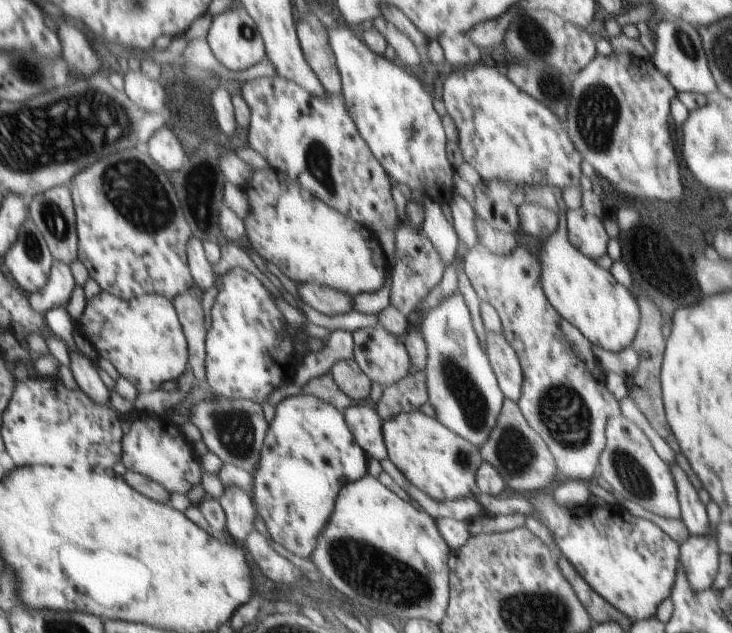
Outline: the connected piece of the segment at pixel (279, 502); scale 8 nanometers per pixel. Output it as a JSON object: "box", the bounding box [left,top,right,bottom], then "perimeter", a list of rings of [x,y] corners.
{"box":[252,393,368,558],"perimeter":[[[300,393],[297,396],[290,396],[282,400],[275,407],[275,417],[269,424],[269,431],[267,432],[265,441],[263,442],[259,465],[254,474],[252,474],[252,476],[254,476],[252,499],[263,531],[266,532],[274,541],[278,542],[278,544],[282,544],[286,550],[290,550],[290,552],[293,552],[296,556],[308,558],[317,544],[317,536],[324,531],[325,524],[328,523],[329,516],[333,512],[338,492],[340,492],[340,489],[346,483],[360,480],[360,478],[367,473],[367,460],[368,457],[365,449],[361,447],[360,443],[353,435],[353,431],[349,428],[349,425],[345,420],[344,413],[339,411],[333,404],[319,399],[317,396],[304,393]]]}

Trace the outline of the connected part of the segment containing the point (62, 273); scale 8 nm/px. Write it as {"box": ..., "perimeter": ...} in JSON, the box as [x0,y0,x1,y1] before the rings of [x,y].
{"box":[30,259,77,314],"perimeter":[[[56,259],[50,284],[44,291],[38,291],[30,296],[32,306],[44,314],[55,306],[68,306],[77,286],[72,266]]]}

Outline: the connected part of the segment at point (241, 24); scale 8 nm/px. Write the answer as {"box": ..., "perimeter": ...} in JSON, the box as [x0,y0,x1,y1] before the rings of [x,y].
{"box":[207,6,267,70],"perimeter":[[[231,6],[226,12],[215,16],[212,19],[207,39],[216,57],[216,60],[228,68],[228,70],[244,70],[260,62],[267,52],[264,52],[264,43],[262,42],[262,32],[256,28],[256,21],[252,20],[250,13],[242,6]]]}

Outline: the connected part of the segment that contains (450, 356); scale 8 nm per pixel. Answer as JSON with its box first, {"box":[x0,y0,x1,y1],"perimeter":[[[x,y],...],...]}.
{"box":[419,294,502,447],"perimeter":[[[457,294],[442,302],[437,308],[429,309],[424,313],[419,328],[423,332],[427,344],[428,358],[425,371],[427,374],[427,393],[430,404],[434,407],[437,419],[446,428],[451,429],[458,436],[470,441],[474,446],[482,447],[490,439],[491,433],[497,426],[497,418],[502,408],[502,392],[498,388],[496,376],[488,364],[488,358],[480,346],[480,340],[472,326],[472,316],[462,300],[462,294]]]}

